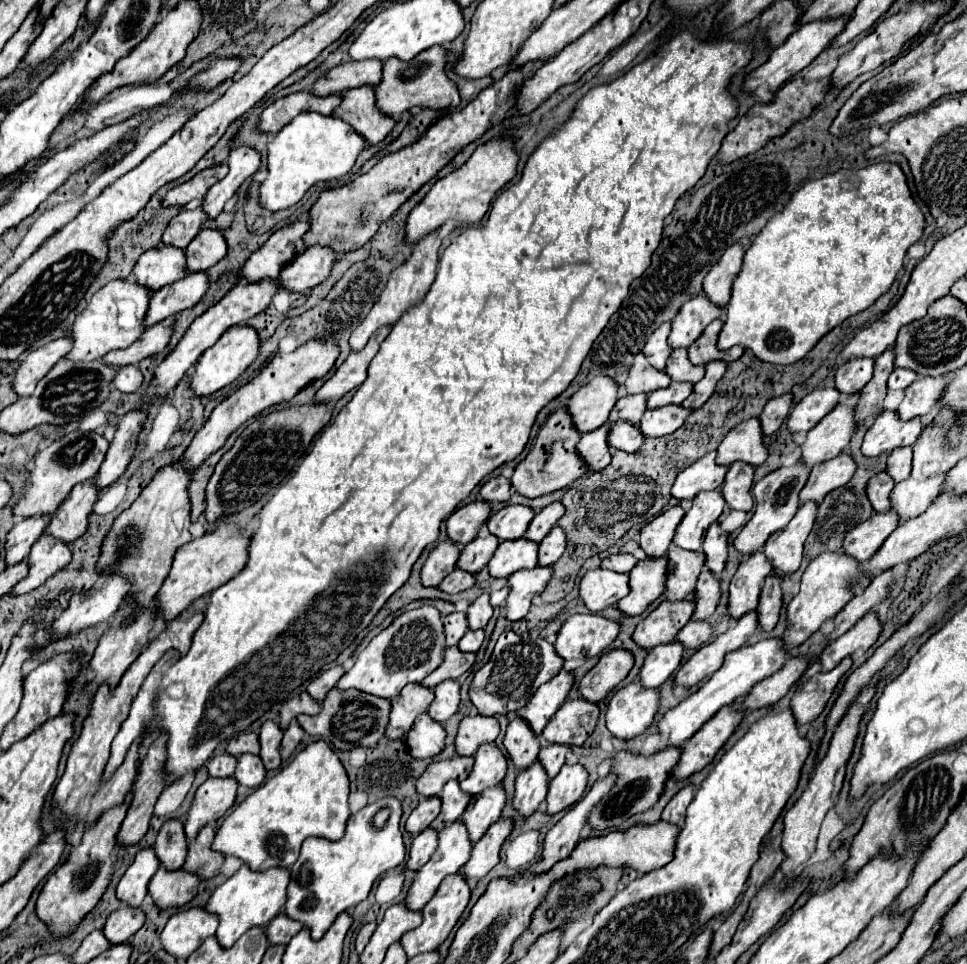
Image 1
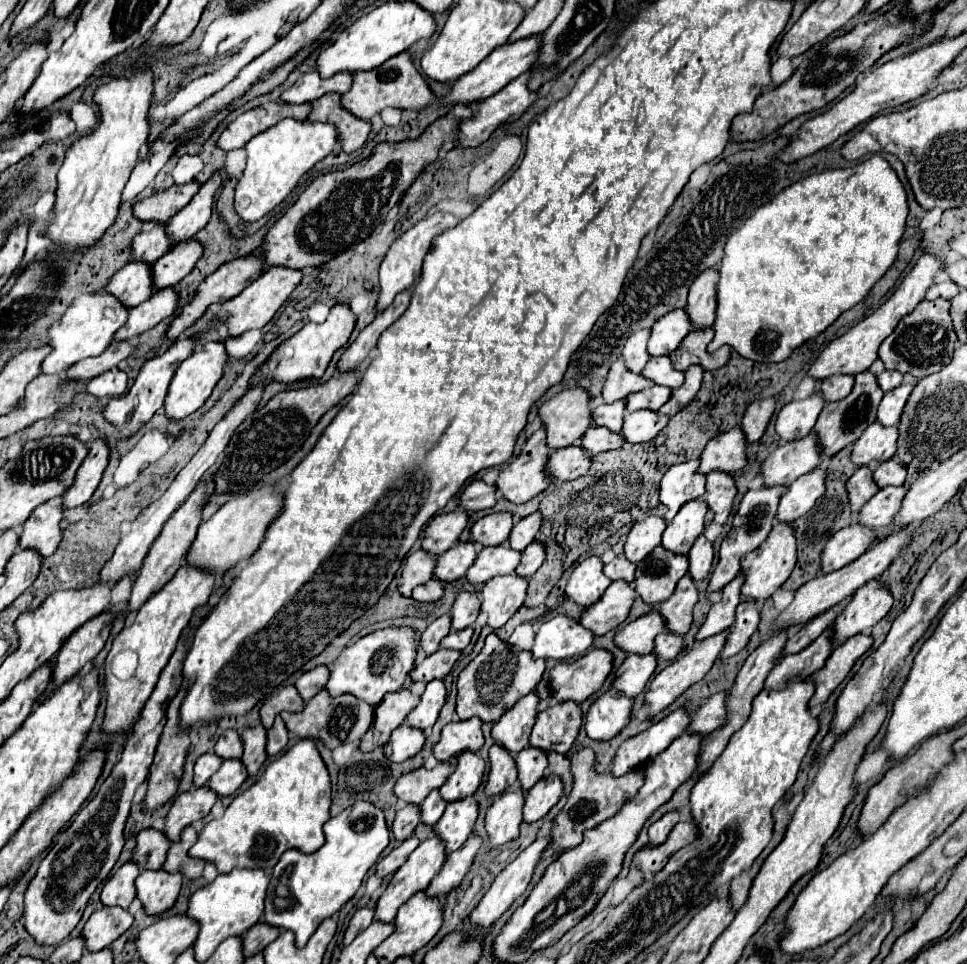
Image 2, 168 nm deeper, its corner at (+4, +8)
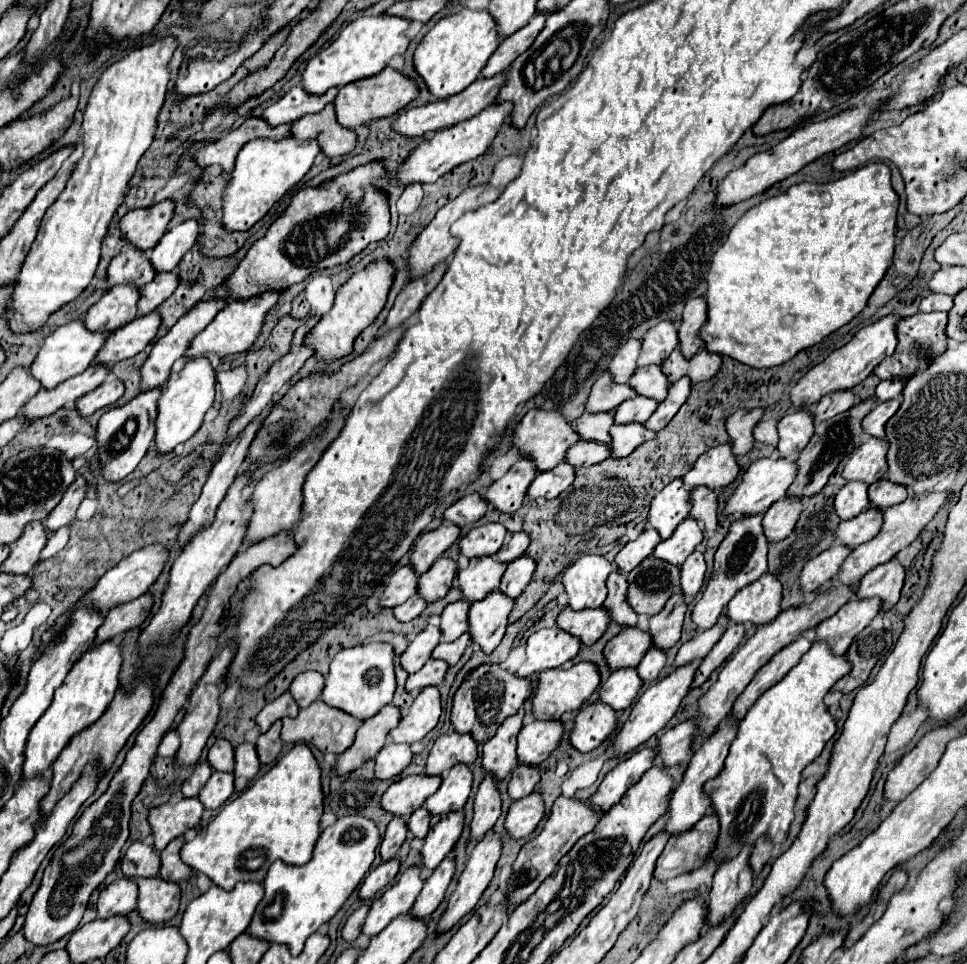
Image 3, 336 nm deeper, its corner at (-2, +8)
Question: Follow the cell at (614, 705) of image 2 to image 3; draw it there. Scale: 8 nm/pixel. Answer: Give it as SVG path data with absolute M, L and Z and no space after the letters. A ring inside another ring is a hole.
M590 704L580 708L574 728L570 732L570 744L578 752L590 752L600 746L616 728L616 714L604 704Z

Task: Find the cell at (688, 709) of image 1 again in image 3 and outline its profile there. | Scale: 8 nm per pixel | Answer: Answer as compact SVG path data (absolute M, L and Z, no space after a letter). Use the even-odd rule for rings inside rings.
M644 748L640 752L634 752L628 760L620 762L614 770L606 774L596 794L590 798L590 806L598 812L608 812L614 804L620 802L620 798L626 794L630 786L634 786L642 774L652 768L654 764L654 748Z

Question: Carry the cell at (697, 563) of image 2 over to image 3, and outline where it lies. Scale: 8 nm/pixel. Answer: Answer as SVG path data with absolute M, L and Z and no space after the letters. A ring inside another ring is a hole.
M702 552L690 554L686 562L680 566L680 590L686 598L692 598L698 594L704 582L704 572L706 572L706 564L704 564Z

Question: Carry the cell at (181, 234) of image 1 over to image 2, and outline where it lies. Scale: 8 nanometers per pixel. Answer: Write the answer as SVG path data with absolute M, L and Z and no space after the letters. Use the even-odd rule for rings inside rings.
M164 222L146 224L146 228L132 240L132 258L134 260L148 260L154 264L160 256L172 250L172 238L166 232Z

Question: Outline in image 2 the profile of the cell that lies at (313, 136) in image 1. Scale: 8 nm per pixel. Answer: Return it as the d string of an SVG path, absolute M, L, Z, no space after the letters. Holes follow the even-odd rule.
M284 118L266 132L254 136L246 144L248 162L236 186L236 212L246 222L256 222L274 210L298 184L298 180L312 170L320 160L340 146L338 128L328 122L310 122Z

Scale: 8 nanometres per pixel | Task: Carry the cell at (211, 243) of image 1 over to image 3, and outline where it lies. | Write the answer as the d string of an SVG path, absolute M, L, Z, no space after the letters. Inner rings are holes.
M162 272L150 284L142 286L138 300L138 316L154 312L174 292L176 286L178 286L176 272Z

